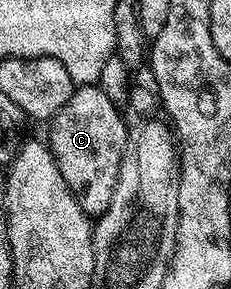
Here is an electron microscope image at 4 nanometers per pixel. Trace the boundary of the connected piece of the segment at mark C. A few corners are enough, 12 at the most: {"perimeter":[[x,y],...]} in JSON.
{"perimeter":[[100,84],[74,88],[47,144],[79,207],[107,211],[127,121]]}

